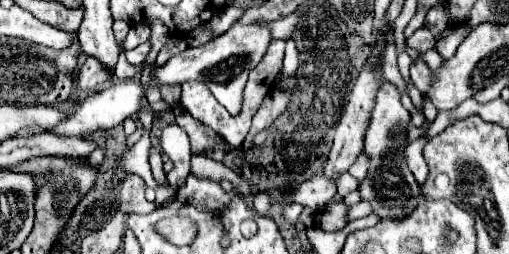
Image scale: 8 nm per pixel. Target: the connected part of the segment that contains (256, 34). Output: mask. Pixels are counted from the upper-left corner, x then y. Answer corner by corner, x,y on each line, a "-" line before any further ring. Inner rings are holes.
236,23
222,37
208,41
200,47
188,47
184,53
174,55
164,67
156,67
150,81
152,85
158,85
158,83
184,83
188,79
198,79
208,85
216,101
224,105
230,115
240,115
248,73
260,63
270,41
272,41
272,33
268,27

